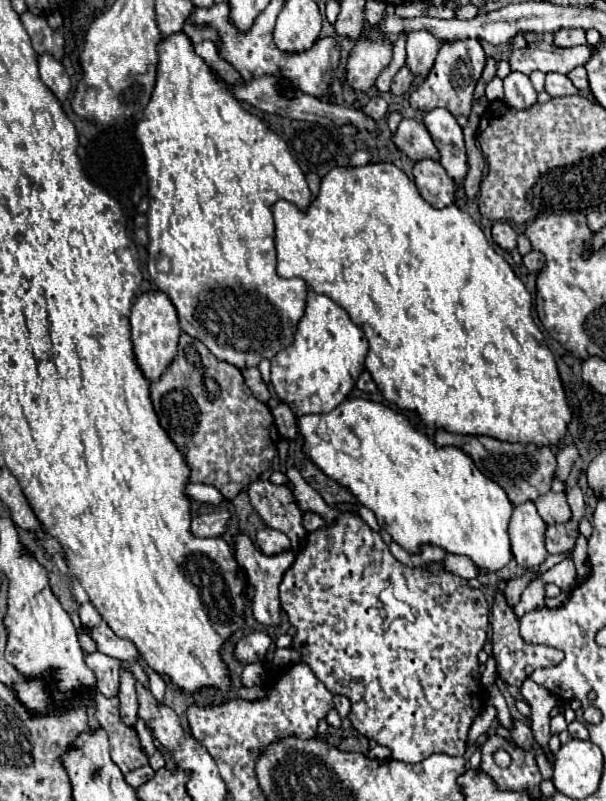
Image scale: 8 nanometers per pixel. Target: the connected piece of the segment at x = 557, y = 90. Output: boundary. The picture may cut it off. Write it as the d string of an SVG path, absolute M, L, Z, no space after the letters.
M547 73L545 75L545 91L551 97L563 97L563 95L575 95L577 93L577 89L569 81L569 77L561 75L561 73Z

